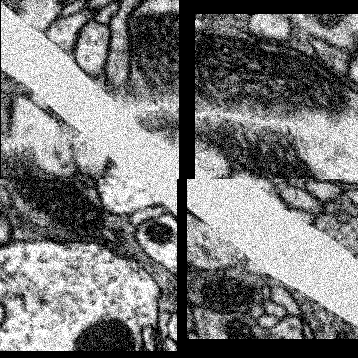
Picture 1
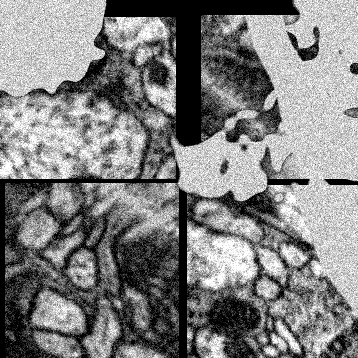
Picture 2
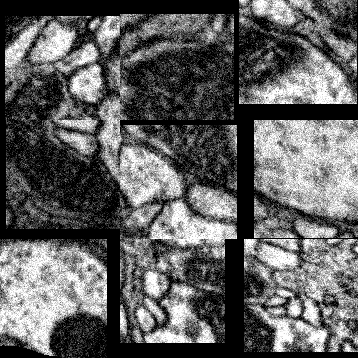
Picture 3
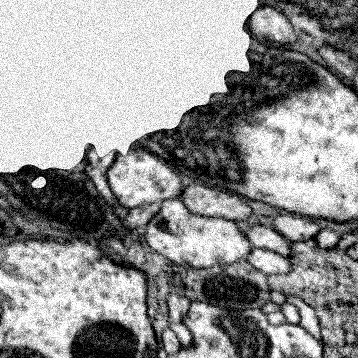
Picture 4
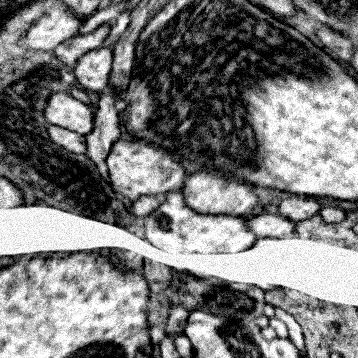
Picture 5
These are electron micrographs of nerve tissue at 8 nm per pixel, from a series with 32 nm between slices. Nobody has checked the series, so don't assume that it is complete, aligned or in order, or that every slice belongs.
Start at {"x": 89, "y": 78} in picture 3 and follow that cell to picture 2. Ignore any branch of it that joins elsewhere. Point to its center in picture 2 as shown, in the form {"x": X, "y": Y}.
{"x": 82, "y": 265}

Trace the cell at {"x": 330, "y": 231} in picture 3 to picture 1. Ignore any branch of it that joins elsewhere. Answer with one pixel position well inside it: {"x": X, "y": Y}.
{"x": 325, "y": 190}

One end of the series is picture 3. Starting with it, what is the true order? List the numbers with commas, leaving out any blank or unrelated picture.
3, 4, 5, 2, 1

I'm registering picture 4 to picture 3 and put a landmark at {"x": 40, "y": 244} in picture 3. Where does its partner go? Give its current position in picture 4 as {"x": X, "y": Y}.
{"x": 45, "y": 248}

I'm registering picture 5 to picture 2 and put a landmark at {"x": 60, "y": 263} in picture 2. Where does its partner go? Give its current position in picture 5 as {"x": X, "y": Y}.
{"x": 69, "y": 65}

